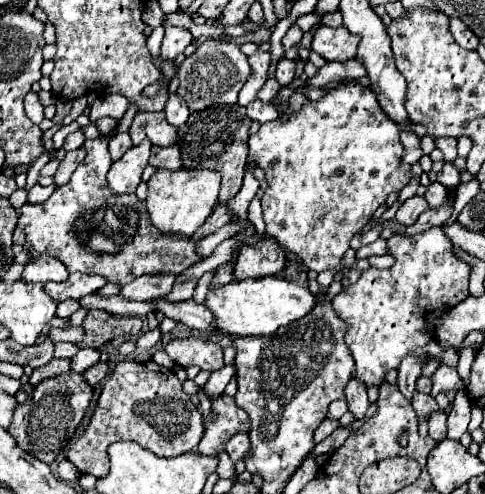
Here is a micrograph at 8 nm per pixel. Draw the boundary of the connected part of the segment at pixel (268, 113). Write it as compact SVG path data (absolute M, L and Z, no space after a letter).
M262 100L250 102L250 104L246 106L246 110L248 110L248 118L250 118L250 120L258 120L260 124L270 122L270 120L276 120L276 118L280 116L272 102L262 102Z

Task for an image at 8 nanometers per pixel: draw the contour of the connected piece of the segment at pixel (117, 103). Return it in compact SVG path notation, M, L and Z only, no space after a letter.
M120 94L101 95L90 107L89 119L95 122L98 118L110 116L120 120L129 108L130 102Z

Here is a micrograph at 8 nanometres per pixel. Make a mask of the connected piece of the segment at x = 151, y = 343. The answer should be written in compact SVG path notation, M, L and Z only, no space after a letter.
M156 326L156 328L144 332L144 334L140 334L140 336L136 338L136 348L138 348L140 352L142 352L142 350L150 350L150 348L154 348L154 346L160 342L160 338L162 338L162 332L160 332L160 328Z

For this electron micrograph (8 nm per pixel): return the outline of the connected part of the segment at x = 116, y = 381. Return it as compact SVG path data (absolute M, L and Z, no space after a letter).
M124 360L118 362L106 378L88 428L80 438L72 442L66 458L76 464L82 474L94 474L96 478L104 478L108 474L106 450L112 442L134 440L156 456L172 458L194 450L202 438L202 432L202 414L190 404L190 396L184 394L182 382L174 376L174 370L158 366L152 360Z

